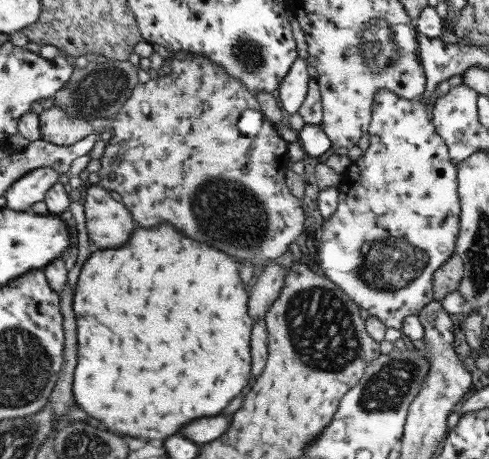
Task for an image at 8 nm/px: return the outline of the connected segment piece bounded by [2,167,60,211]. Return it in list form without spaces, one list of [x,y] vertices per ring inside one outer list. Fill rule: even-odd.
[[[53,168],[31,170],[3,192],[5,207],[14,211],[29,211],[32,203],[43,200],[45,192],[57,183],[59,176]]]

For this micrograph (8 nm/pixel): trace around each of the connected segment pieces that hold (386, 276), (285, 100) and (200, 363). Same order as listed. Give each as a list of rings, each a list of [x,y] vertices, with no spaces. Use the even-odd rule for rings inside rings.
[[[387,89],[377,90],[376,94],[373,95],[372,112],[369,116],[370,122],[367,130],[369,147],[359,156],[358,160],[349,164],[349,167],[341,175],[341,179],[335,187],[338,190],[336,208],[331,212],[331,216],[327,216],[327,220],[323,219],[321,238],[319,238],[319,245],[317,245],[318,266],[322,270],[321,274],[325,274],[359,308],[367,310],[369,315],[375,316],[386,328],[395,328],[395,330],[400,330],[401,320],[405,316],[416,315],[421,308],[433,300],[433,272],[454,254],[455,240],[459,230],[460,206],[456,192],[456,165],[449,159],[447,146],[435,133],[435,127],[427,119],[424,106],[419,97],[417,99],[404,99]]]
[[[297,57],[291,63],[287,74],[279,82],[279,88],[277,88],[279,106],[285,115],[298,113],[310,80],[306,59]]]
[[[161,224],[151,230],[143,230],[143,228],[137,228],[137,232],[133,230],[129,242],[121,248],[93,252],[81,266],[77,280],[72,298],[72,311],[76,322],[77,358],[71,392],[77,406],[105,431],[145,442],[154,443],[153,440],[163,442],[165,438],[179,434],[179,430],[187,422],[199,416],[219,415],[221,410],[247,386],[251,372],[251,354],[249,354],[251,318],[247,316],[247,304],[245,304],[247,296],[237,274],[237,262],[231,256],[225,256],[223,252],[217,252],[207,244],[187,240],[171,226]]]

